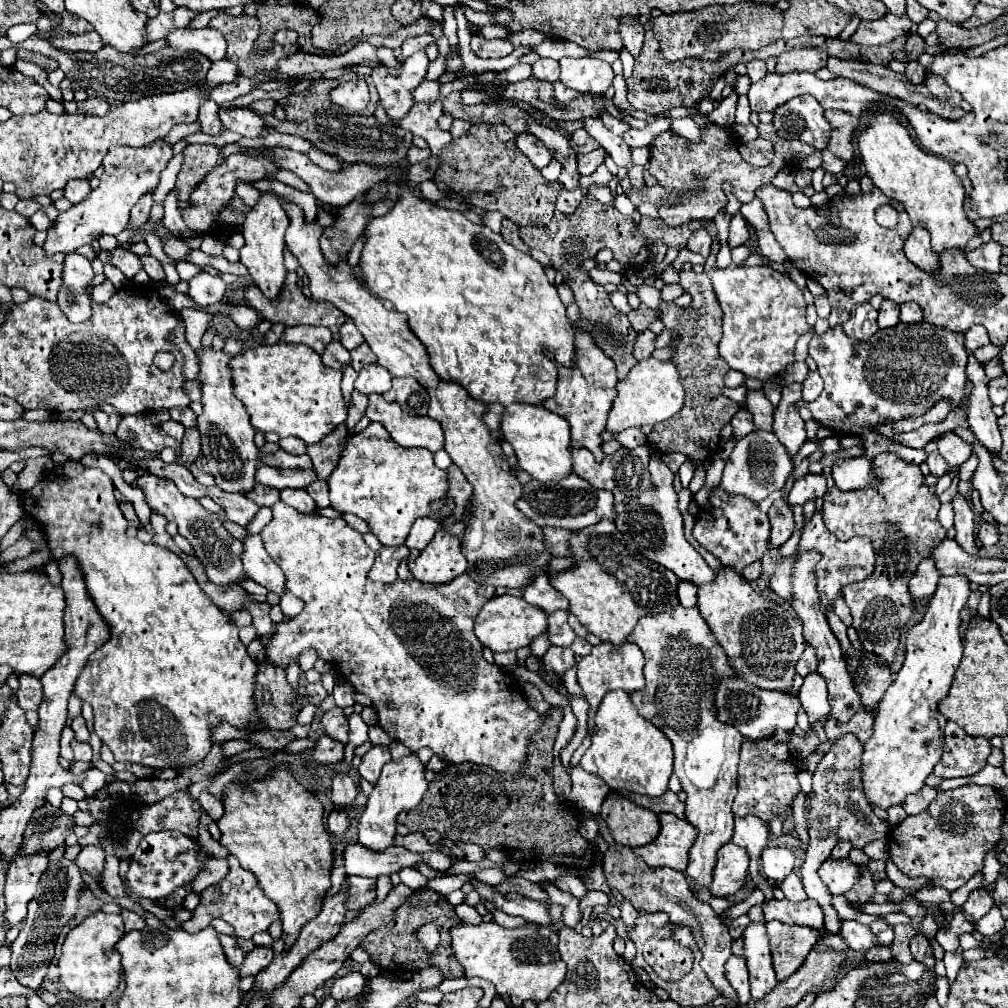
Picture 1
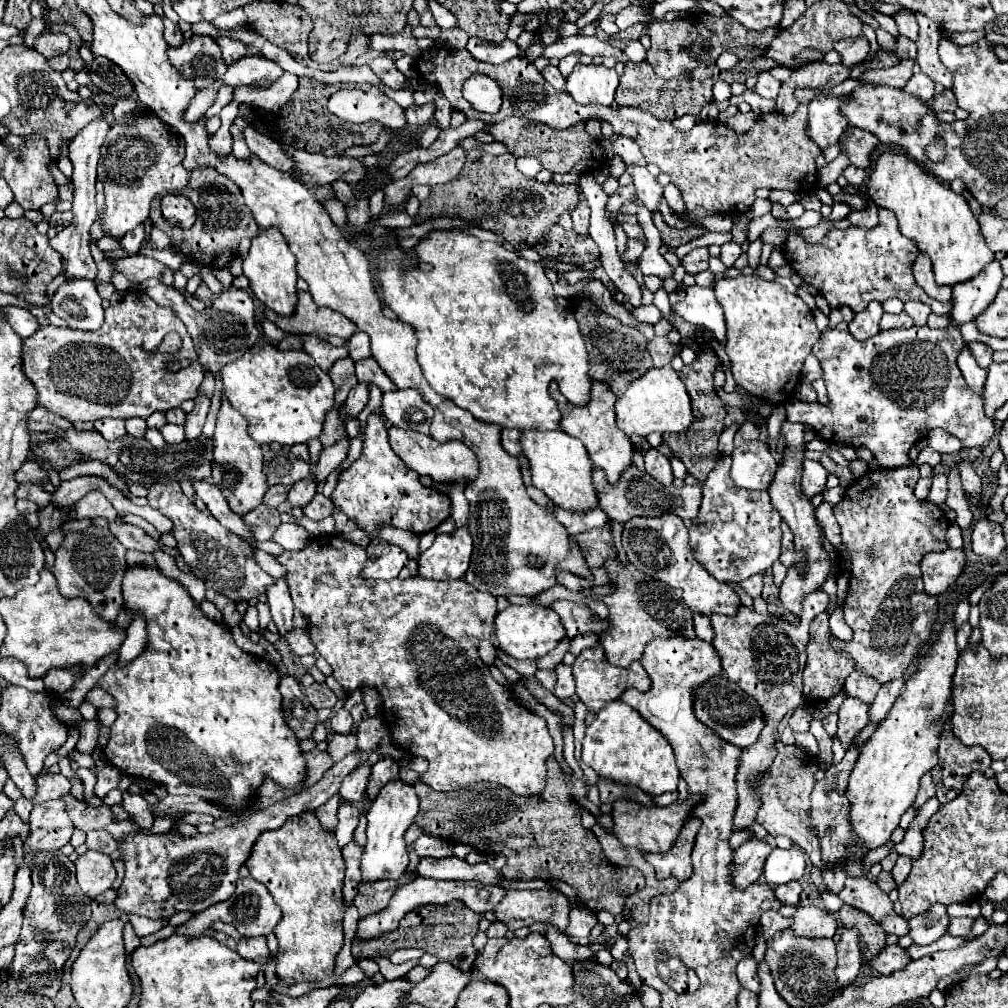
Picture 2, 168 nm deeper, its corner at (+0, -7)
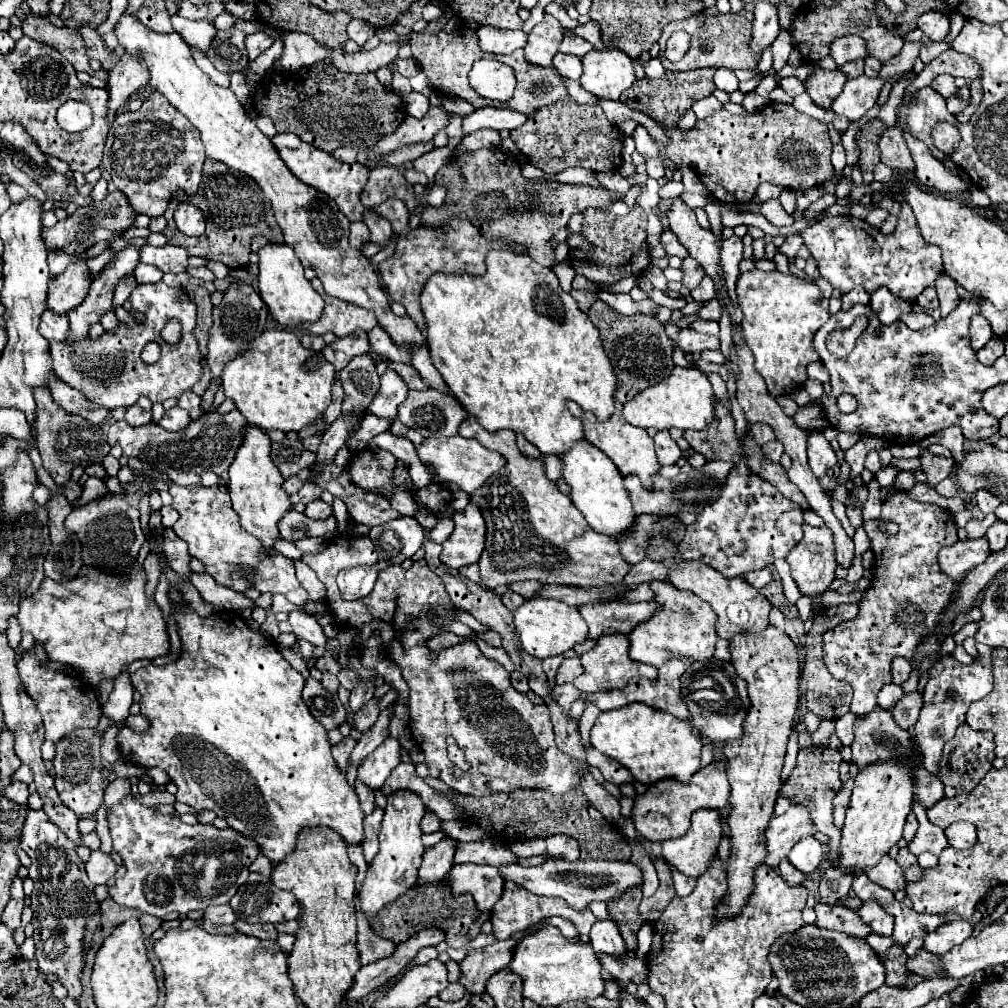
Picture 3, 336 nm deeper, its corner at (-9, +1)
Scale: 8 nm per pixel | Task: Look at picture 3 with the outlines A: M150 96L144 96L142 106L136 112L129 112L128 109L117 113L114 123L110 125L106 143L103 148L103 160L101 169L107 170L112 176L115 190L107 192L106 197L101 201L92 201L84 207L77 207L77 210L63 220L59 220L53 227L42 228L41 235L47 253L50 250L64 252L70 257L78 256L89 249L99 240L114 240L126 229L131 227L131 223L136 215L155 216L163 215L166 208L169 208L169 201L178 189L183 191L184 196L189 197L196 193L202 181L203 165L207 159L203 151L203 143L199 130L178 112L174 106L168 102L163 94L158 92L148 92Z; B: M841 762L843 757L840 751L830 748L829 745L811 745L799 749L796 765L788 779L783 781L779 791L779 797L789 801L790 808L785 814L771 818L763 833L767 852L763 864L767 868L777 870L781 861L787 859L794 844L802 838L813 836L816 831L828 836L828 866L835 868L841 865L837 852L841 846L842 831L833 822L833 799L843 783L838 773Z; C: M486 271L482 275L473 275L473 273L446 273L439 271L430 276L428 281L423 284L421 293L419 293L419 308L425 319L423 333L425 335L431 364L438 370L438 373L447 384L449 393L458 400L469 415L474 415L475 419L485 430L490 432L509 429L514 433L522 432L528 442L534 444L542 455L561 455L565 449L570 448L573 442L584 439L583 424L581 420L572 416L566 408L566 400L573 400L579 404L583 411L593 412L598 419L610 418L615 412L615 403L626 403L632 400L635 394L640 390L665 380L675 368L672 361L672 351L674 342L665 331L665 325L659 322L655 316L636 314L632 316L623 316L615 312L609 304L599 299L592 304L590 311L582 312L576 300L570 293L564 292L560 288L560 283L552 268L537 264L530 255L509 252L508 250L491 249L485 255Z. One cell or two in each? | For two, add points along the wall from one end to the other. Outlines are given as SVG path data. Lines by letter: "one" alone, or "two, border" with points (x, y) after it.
A: two, border (115, 189), (125, 197), (130, 208), (137, 214)
B: two, border (790, 805), (807, 806), (809, 808), (810, 823), (815, 831)
C: two, border (587, 312), (589, 320), (598, 330), (601, 346), (613, 369), (616, 379), (616, 401)

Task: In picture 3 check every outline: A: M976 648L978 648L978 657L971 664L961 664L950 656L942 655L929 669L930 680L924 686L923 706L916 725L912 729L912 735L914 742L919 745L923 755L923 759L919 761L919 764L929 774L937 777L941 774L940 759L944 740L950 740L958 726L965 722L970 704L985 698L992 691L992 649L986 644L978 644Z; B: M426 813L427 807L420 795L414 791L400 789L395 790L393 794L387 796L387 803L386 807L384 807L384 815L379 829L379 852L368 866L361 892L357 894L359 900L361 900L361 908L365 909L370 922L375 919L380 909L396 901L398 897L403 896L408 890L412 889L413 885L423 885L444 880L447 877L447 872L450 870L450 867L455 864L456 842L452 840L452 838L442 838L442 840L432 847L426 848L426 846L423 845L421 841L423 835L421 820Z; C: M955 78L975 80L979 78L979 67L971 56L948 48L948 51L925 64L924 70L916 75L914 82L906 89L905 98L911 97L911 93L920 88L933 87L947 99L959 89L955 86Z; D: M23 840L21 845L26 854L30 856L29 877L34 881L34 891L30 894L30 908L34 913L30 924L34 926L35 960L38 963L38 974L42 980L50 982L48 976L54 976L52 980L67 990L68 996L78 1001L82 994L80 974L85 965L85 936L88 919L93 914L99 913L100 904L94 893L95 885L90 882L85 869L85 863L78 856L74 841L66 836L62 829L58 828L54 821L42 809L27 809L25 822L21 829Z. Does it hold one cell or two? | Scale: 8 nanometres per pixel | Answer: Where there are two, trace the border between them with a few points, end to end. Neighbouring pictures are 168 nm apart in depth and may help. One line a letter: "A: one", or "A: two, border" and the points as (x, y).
A: one
B: two, border (426, 848), (416, 873), (415, 884)
C: two, border (954, 78), (949, 73), (940, 73), (930, 83), (931, 86)
D: one

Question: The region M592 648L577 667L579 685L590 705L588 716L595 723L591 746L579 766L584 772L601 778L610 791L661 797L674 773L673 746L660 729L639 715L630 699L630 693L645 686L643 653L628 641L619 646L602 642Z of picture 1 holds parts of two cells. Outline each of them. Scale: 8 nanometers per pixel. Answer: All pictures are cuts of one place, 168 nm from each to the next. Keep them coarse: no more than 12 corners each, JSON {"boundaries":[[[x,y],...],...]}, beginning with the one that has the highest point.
{"boundaries":[[[602,642],[577,679],[594,718],[609,691],[645,686],[645,659],[631,642]],[[605,694],[579,764],[613,792],[666,793],[673,746]]]}

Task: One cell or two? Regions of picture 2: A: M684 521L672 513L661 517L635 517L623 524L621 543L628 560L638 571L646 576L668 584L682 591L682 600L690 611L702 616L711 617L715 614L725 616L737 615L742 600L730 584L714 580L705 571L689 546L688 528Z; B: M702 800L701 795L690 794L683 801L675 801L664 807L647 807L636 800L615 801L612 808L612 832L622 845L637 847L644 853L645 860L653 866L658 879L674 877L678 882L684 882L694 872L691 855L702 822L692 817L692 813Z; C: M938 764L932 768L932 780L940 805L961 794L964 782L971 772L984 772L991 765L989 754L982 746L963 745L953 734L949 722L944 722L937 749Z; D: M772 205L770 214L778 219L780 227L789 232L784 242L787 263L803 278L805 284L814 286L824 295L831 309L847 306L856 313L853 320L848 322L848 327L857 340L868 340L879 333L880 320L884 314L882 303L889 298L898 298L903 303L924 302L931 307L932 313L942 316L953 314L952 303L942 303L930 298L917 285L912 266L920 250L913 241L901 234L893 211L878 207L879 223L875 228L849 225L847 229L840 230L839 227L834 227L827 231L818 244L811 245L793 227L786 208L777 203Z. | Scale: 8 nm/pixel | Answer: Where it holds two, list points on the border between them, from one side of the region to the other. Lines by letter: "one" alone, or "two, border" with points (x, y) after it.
A: one
B: two, border (691, 816), (666, 851), (644, 853)
C: one
D: two, border (881, 303), (872, 300), (856, 313)

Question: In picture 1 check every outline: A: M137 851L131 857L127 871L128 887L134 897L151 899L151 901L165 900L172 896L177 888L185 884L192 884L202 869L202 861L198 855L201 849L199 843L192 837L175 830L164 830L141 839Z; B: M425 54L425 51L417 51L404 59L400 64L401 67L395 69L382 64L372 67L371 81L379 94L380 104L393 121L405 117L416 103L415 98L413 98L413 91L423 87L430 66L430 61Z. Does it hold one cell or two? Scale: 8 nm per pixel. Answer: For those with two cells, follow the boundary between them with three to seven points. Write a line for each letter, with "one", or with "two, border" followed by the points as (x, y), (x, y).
A: one
B: one

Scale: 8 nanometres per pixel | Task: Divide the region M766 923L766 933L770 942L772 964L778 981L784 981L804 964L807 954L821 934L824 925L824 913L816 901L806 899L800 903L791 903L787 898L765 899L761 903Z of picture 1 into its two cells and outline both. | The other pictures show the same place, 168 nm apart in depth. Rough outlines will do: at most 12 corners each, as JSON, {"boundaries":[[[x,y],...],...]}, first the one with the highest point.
{"boundaries":[[[816,901],[761,903],[765,921],[823,930]],[[774,920],[766,933],[776,978],[804,964],[821,931]]]}

